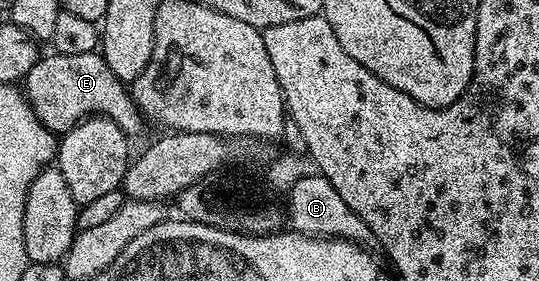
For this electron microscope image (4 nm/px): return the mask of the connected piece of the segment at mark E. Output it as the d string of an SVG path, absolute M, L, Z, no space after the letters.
M56 52L38 57L35 68L23 80L25 98L35 116L54 136L65 134L80 124L82 118L110 118L126 136L134 136L147 126L135 104L130 87L107 68L107 60L94 52L83 56L63 56Z

